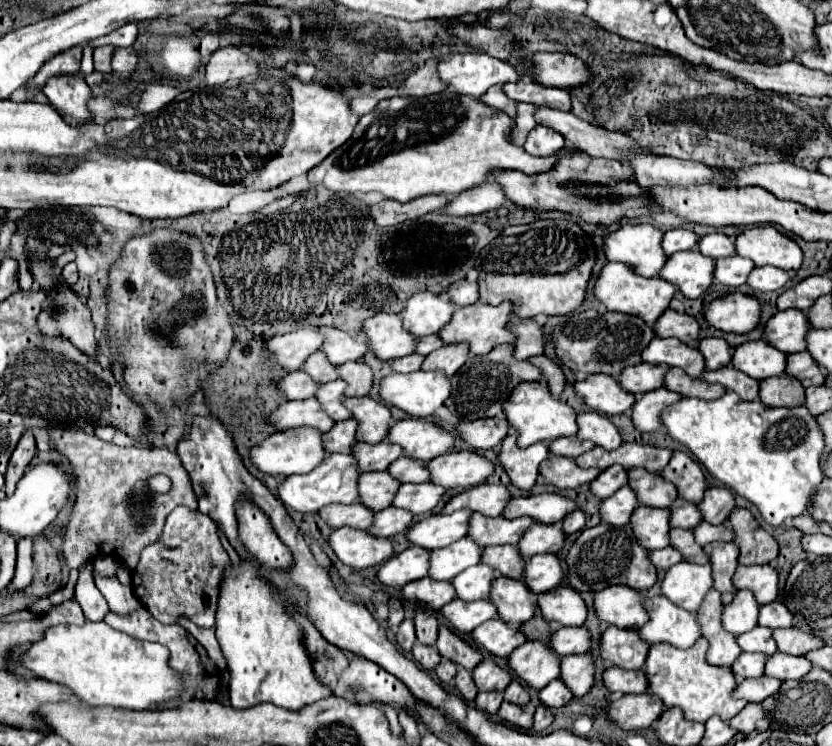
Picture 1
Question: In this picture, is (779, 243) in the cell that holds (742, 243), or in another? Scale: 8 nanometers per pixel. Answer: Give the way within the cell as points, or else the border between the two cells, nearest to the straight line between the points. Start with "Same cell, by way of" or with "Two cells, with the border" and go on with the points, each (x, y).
Same cell, by way of (744, 245), (768, 241)

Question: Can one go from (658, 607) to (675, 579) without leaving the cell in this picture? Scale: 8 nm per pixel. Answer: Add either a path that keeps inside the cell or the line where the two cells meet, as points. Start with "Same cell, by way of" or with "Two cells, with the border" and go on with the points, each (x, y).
Two cells, with the border (662, 595), (670, 600), (672, 604), (688, 612), (696, 613)

